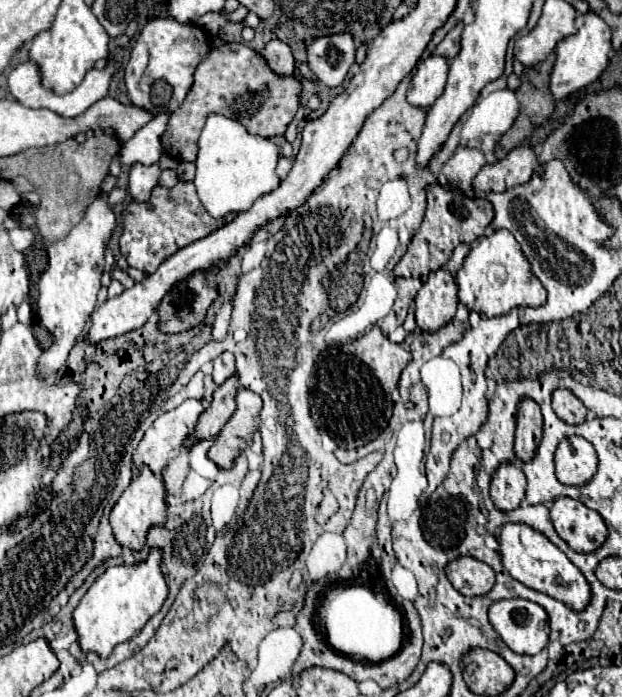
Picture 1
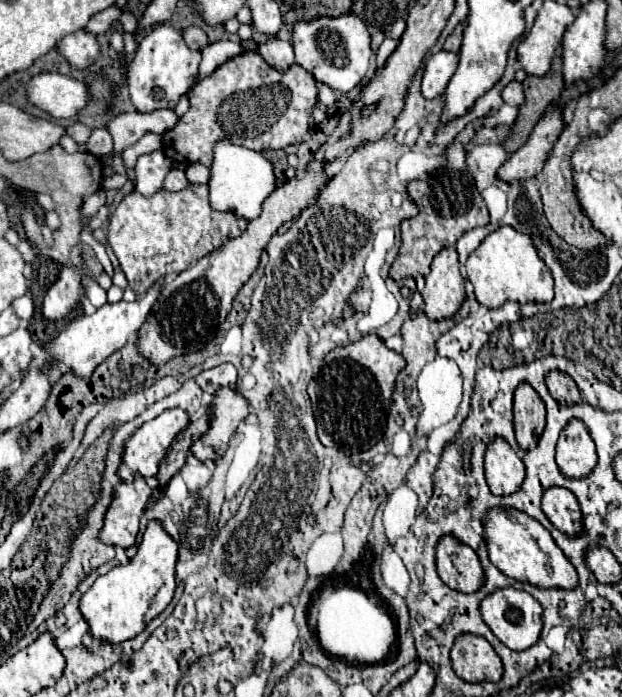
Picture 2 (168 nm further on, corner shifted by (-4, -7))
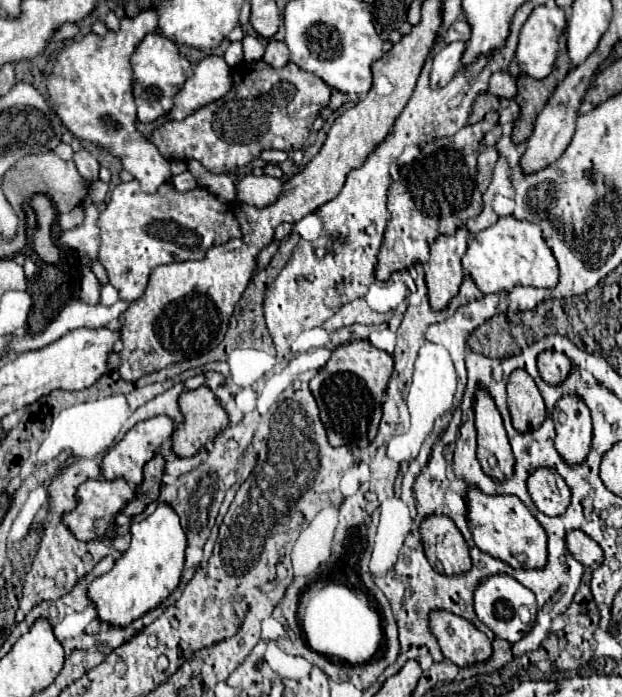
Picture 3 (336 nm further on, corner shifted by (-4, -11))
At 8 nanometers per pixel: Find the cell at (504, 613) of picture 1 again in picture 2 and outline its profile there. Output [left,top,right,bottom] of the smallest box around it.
[481,588,543,650]

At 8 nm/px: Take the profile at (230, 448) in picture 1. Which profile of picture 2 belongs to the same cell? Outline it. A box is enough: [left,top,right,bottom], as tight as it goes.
[189,388,249,462]

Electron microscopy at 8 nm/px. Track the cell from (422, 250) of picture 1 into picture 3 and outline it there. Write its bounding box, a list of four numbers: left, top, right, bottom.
[375,112,499,280]

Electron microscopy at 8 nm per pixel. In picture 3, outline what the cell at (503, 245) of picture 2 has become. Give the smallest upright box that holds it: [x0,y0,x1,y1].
[463,216,559,294]

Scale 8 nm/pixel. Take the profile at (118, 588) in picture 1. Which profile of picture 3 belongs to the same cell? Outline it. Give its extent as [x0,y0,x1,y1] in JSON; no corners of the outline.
[87,504,187,628]

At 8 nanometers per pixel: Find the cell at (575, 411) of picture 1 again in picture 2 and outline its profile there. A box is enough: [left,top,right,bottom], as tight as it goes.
[545,372,581,404]

